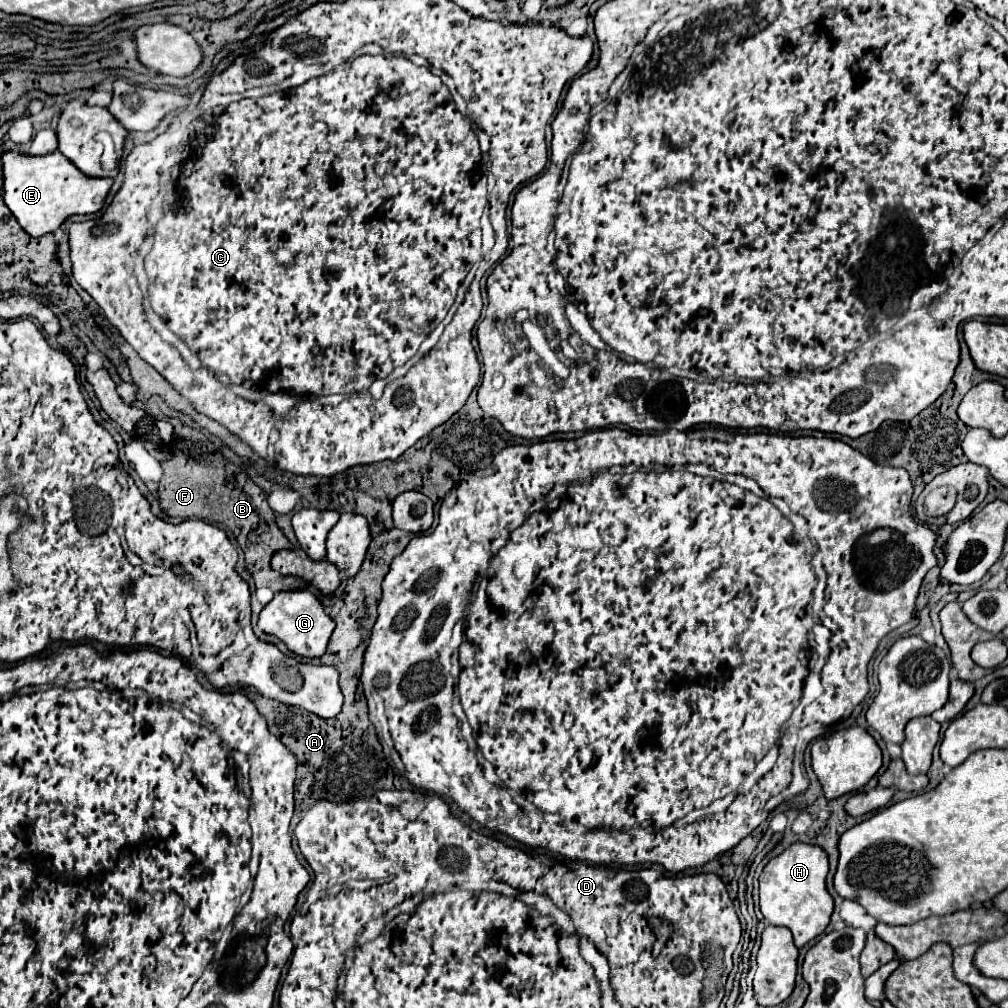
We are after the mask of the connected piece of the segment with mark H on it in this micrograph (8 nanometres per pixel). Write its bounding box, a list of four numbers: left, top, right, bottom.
[760,842,834,948]

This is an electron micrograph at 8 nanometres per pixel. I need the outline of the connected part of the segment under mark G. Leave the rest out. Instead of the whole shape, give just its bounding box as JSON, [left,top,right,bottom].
[258,590,336,658]

